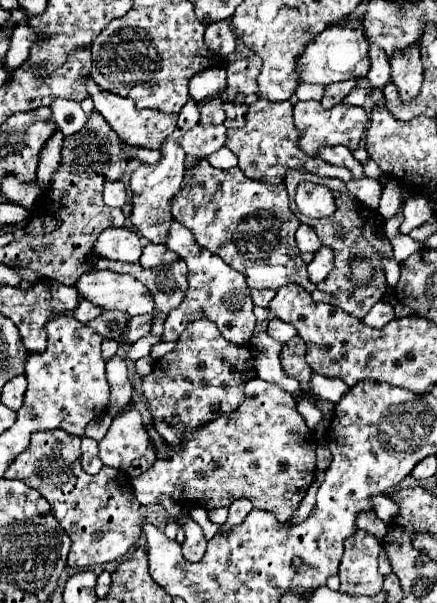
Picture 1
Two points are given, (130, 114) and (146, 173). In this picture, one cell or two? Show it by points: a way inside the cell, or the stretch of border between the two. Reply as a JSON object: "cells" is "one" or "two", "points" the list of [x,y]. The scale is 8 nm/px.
{"cells":"two","points":[[158,150],[163,145],[163,142],[175,131],[178,115]]}

